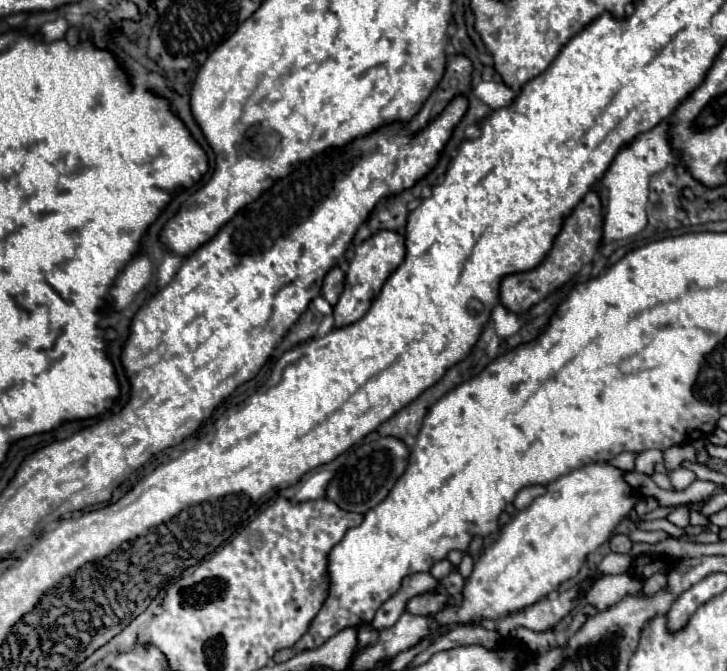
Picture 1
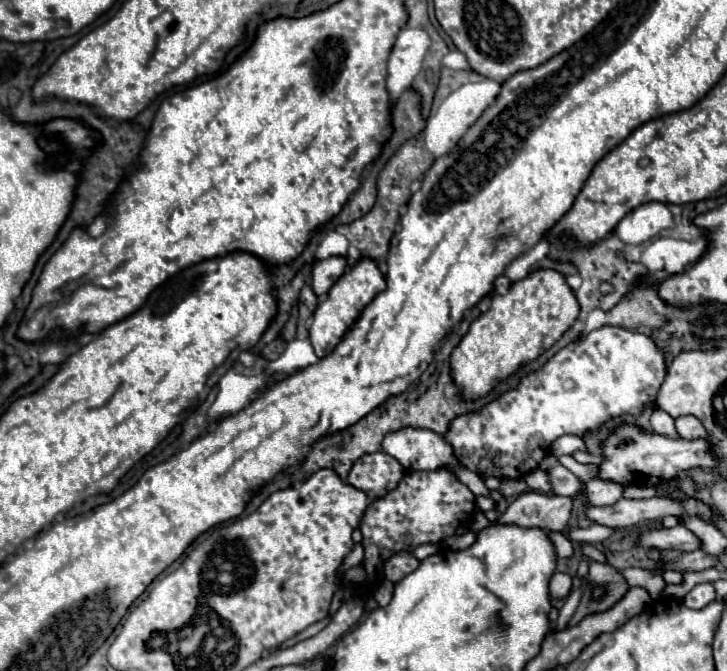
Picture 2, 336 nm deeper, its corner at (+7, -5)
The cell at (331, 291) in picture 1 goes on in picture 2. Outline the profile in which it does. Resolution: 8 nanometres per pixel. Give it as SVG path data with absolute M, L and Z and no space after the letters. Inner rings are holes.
M330 257L326 261L316 261L312 269L312 289L316 295L324 295L330 287L344 275L348 267L346 257Z

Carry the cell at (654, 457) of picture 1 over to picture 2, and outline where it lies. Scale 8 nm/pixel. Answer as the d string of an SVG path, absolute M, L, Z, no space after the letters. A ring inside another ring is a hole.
M562 435L560 439L556 439L556 443L552 443L552 455L556 455L556 457L570 455L578 449L584 451L584 441L576 435Z

